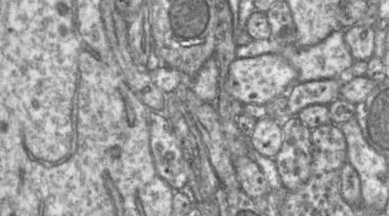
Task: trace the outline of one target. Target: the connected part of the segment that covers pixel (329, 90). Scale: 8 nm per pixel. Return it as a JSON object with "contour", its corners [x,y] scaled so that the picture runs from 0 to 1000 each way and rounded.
{"contour":[[[874,361],[756,384],[740,421],[740,509],[751,537],[784,495],[823,481],[846,486],[874,444]]]}

